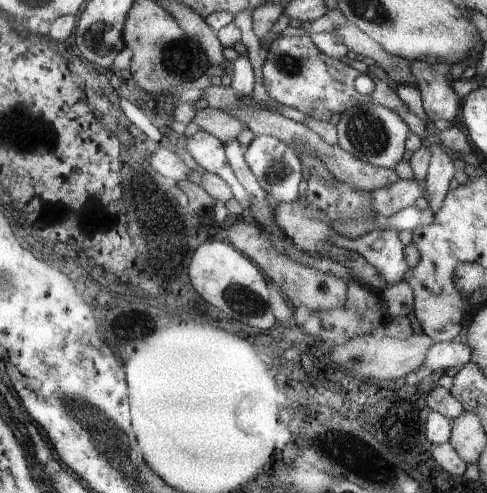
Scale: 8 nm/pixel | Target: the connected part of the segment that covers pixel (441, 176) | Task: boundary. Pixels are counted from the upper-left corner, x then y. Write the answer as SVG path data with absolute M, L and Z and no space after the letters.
M432 144L429 147L432 158L430 158L429 171L423 184L426 198L424 204L429 205L429 209L435 215L443 205L450 189L450 180L454 178L456 169L455 162L450 160L450 156L439 145Z

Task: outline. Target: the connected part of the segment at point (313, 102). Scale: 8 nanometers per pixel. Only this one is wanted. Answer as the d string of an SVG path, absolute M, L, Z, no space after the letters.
M280 35L266 49L263 57L262 84L276 103L296 108L306 117L314 117L319 121L328 122L332 118L332 114L343 113L362 103L375 102L399 112L399 115L407 121L412 132L424 140L426 123L408 108L396 91L390 88L390 83L379 80L368 72L368 76L375 82L375 91L371 95L358 93L354 87L354 80L361 72L340 62L340 59L334 60L334 58L328 58L326 54L322 54L312 44L308 35L300 36L300 38L284 38Z

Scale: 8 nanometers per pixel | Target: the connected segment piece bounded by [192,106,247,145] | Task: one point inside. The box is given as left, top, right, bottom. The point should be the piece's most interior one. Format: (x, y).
(220, 123)

